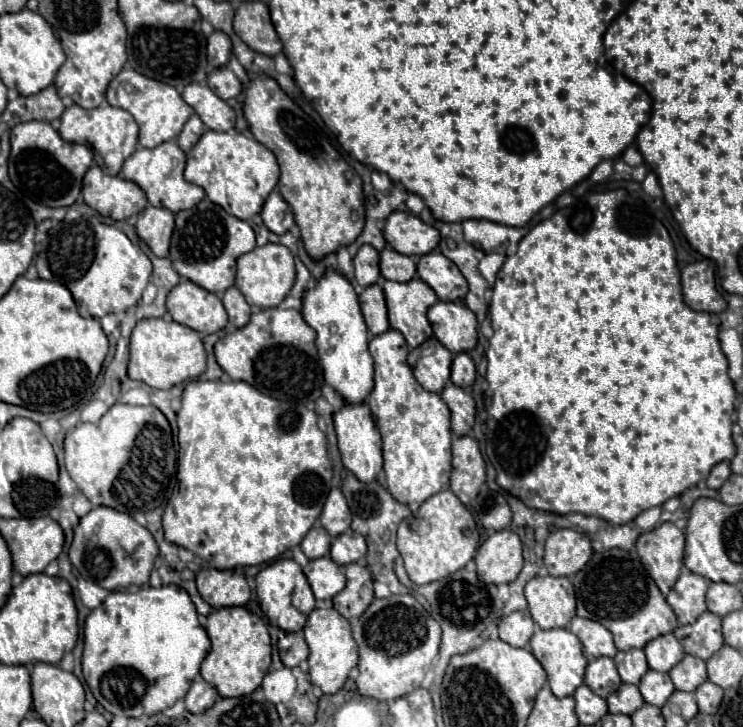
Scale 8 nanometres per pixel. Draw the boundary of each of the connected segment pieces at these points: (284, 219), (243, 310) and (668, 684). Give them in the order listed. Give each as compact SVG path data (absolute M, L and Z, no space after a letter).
M277 189L271 191L271 195L267 197L263 211L261 211L261 219L267 225L267 229L277 235L289 231L289 227L293 225L293 211L285 203L285 199L279 195Z
M229 287L229 289L223 293L221 301L223 301L223 305L225 305L225 311L227 311L227 315L229 315L229 323L231 323L233 327L241 327L241 325L245 325L245 323L249 321L249 317L251 317L251 307L249 307L249 303L245 301L243 293L241 293L237 287Z
M649 669L649 671L645 673L645 677L641 677L639 691L641 691L645 703L655 705L655 707L663 707L665 701L667 701L667 699L671 697L671 693L675 691L675 687L673 687L673 681L669 679L667 673Z

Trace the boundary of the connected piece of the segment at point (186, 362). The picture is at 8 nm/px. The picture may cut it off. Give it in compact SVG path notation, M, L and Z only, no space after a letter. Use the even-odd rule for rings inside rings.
M166 313L160 318L139 321L131 333L131 359L127 373L131 379L143 381L155 389L169 389L181 381L195 379L205 371L205 349L201 337L191 327L175 323Z

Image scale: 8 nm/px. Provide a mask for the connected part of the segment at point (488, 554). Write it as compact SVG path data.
M509 529L491 533L477 549L475 563L481 581L493 585L511 583L523 567L519 535Z

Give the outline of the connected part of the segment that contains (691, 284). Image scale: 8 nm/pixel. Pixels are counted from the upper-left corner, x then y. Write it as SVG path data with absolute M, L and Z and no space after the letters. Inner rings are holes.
M709 259L695 261L681 271L683 299L693 311L721 313L727 309L725 299L715 287L715 263Z

